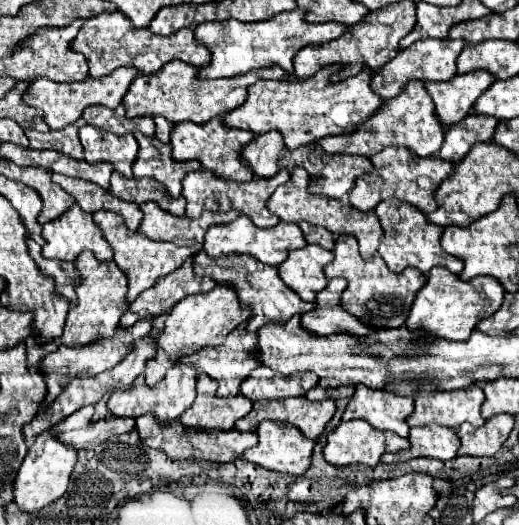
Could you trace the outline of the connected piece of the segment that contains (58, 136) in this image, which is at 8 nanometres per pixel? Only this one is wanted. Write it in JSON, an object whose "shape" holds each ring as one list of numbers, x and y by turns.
{"shape":[[69,124,63,130,49,132,49,134,29,134,31,148,35,150,57,150,65,156,71,156,75,160,83,160,83,146,79,142,79,124]]}

